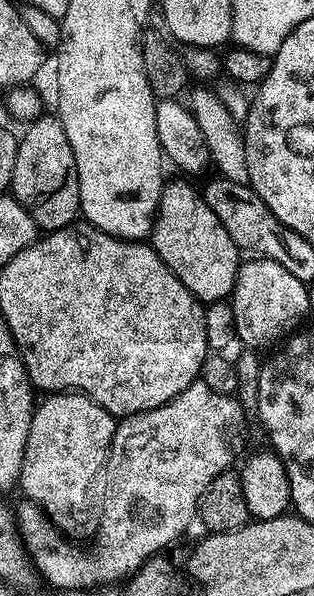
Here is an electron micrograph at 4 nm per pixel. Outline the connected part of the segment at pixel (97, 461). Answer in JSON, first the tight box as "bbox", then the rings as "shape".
{"bbox":[17,392,117,528],"shape":[[[51,392],[47,398],[38,403],[31,416],[29,436],[25,444],[25,456],[21,464],[21,472],[17,479],[23,485],[22,497],[35,503],[56,527],[62,528],[71,522],[75,510],[79,510],[87,502],[87,489],[95,482],[95,477],[104,473],[107,456],[111,453],[111,441],[115,435],[117,419],[101,404],[84,394],[74,392]]]}

